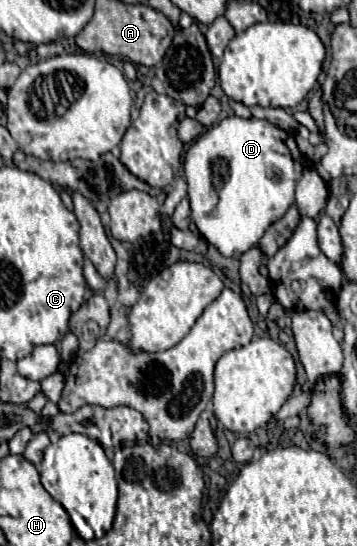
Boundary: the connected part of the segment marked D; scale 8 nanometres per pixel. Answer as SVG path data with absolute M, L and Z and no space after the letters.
M231 116L231 118L225 118L221 120L217 126L213 126L211 130L207 130L201 138L197 138L187 154L185 154L185 178L187 178L187 184L189 184L189 202L191 202L191 220L195 222L195 226L199 228L199 232L203 234L203 238L215 246L223 256L227 258L241 258L243 252L247 252L249 248L253 248L255 244L259 244L263 232L275 222L281 218L281 214L285 214L285 210L295 202L295 184L303 172L303 160L297 156L301 154L297 144L295 144L295 138L293 134L277 128L275 124L267 122L267 120L257 120L257 118L251 118L251 120L243 120L243 118L237 118L237 116Z

